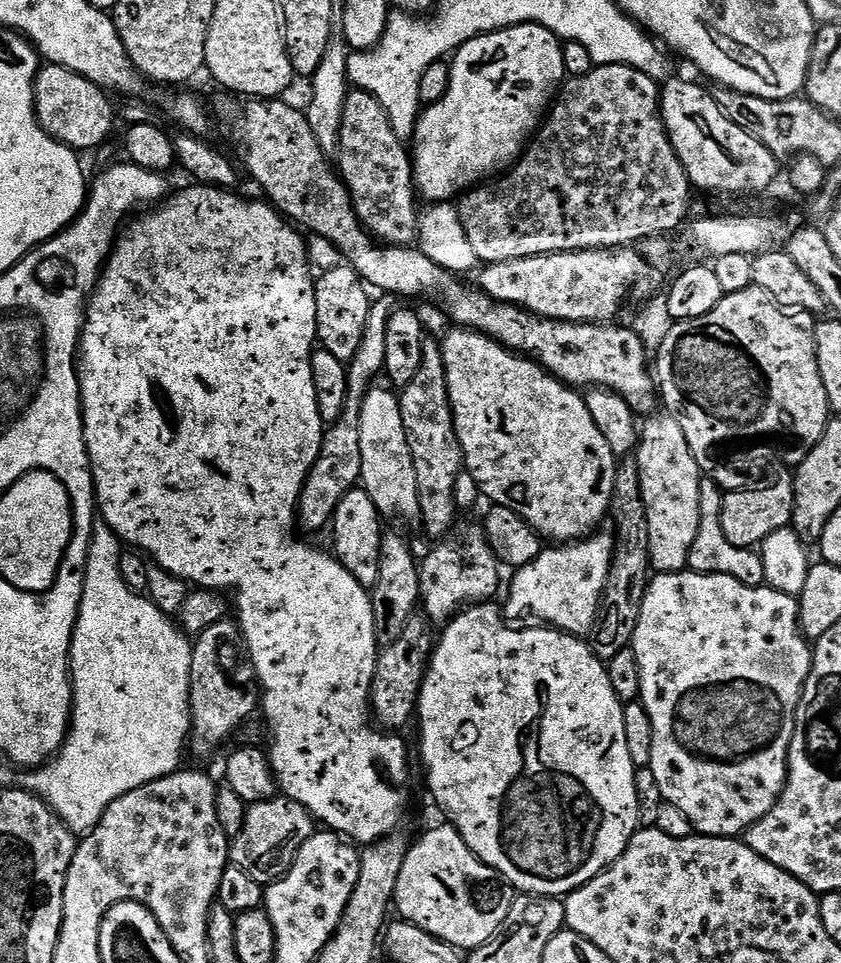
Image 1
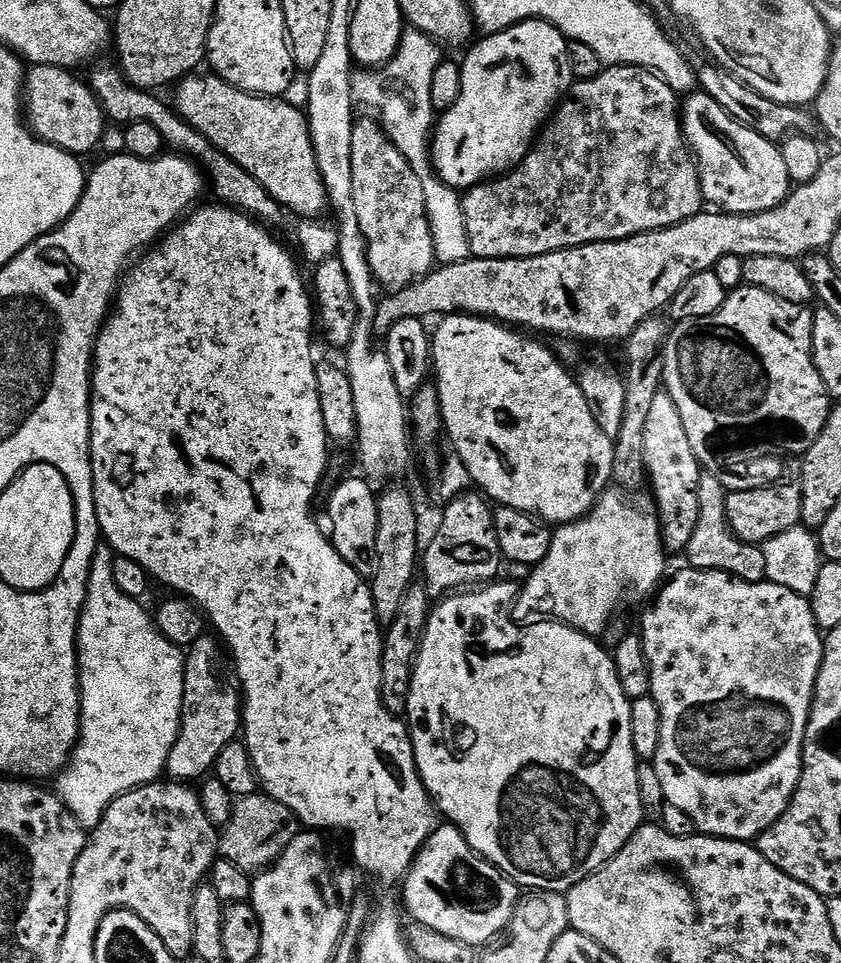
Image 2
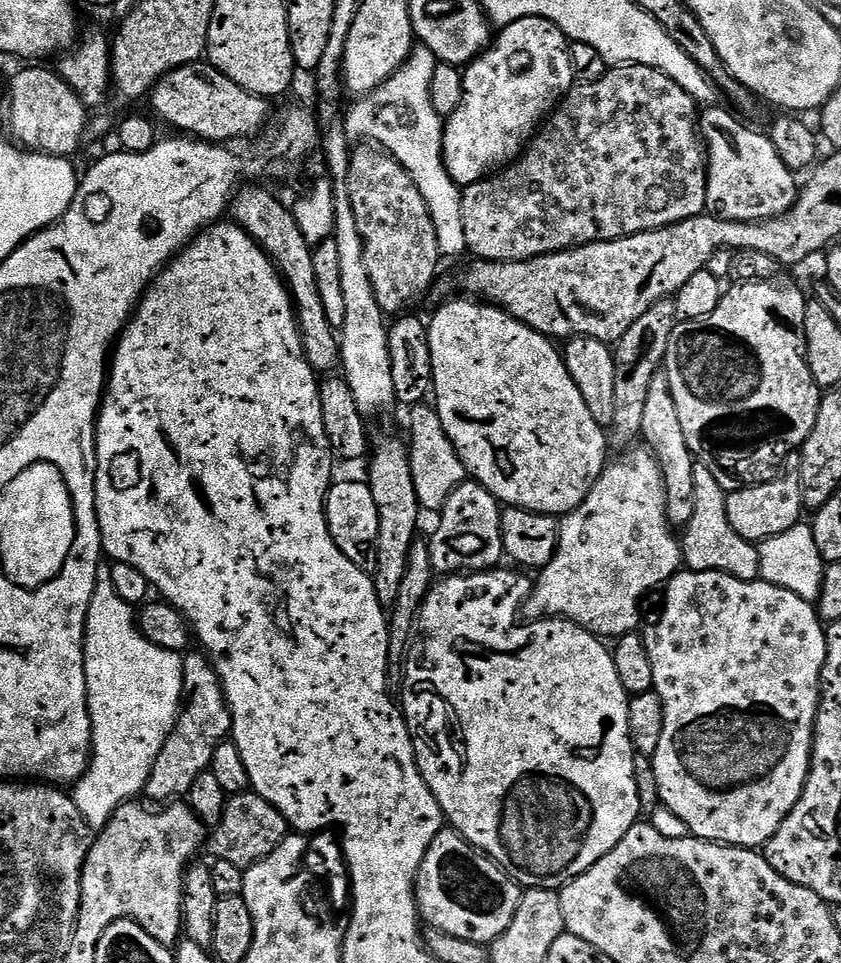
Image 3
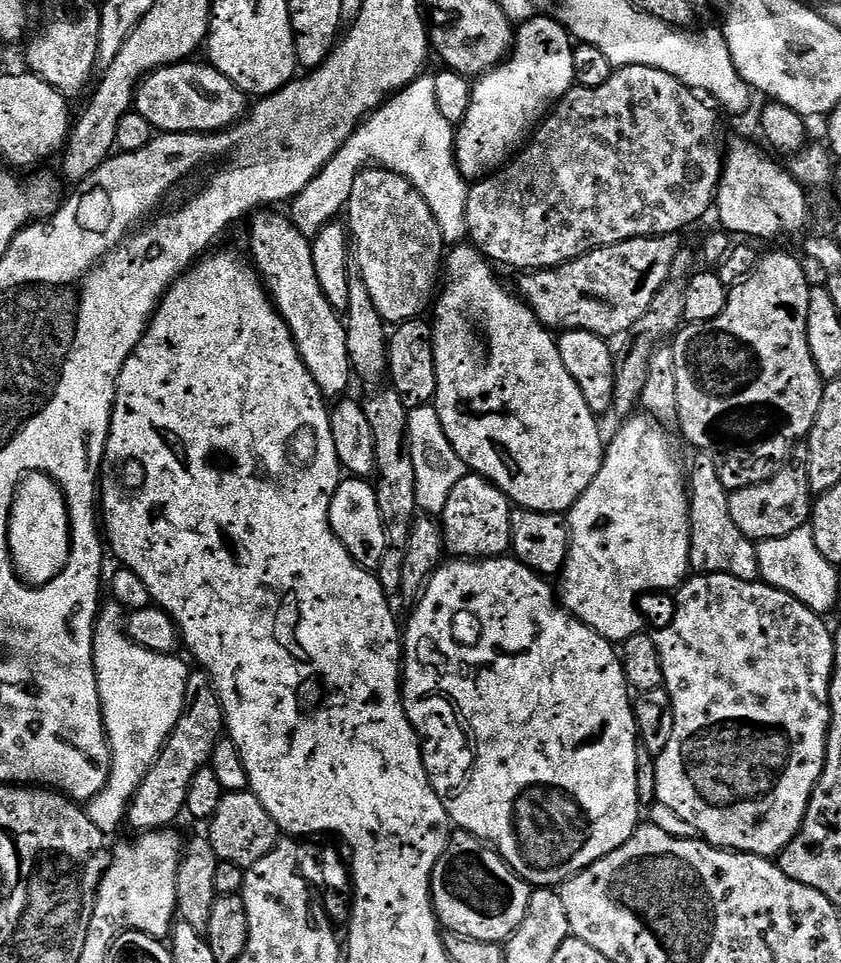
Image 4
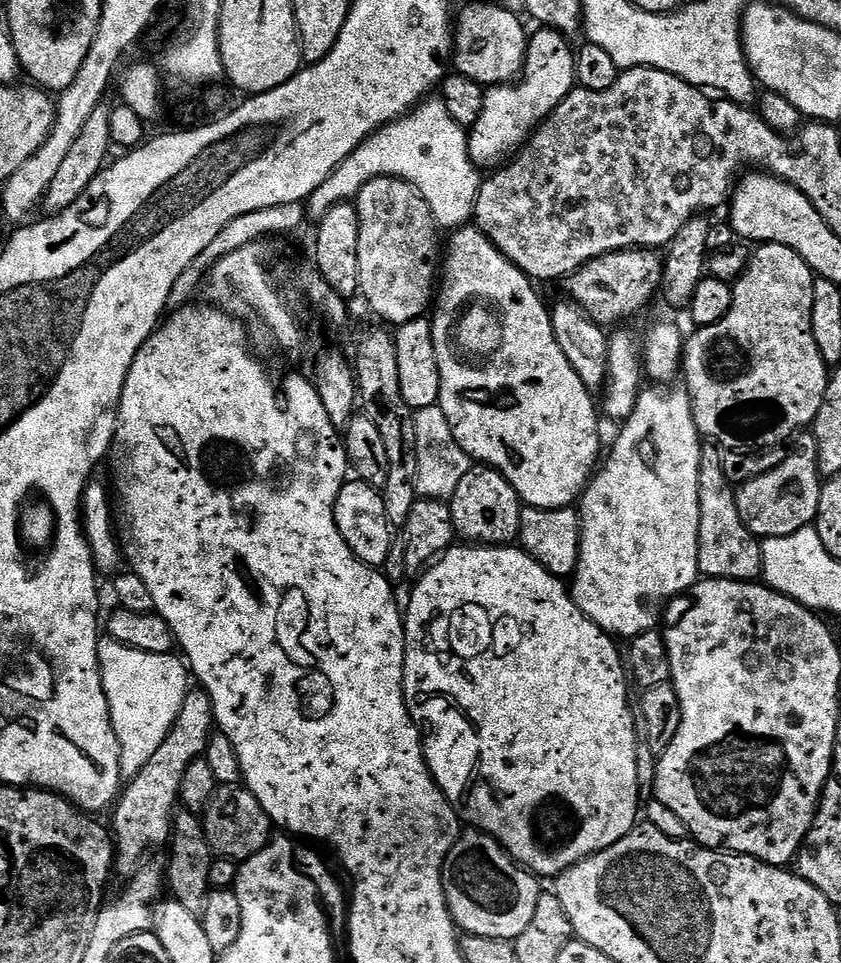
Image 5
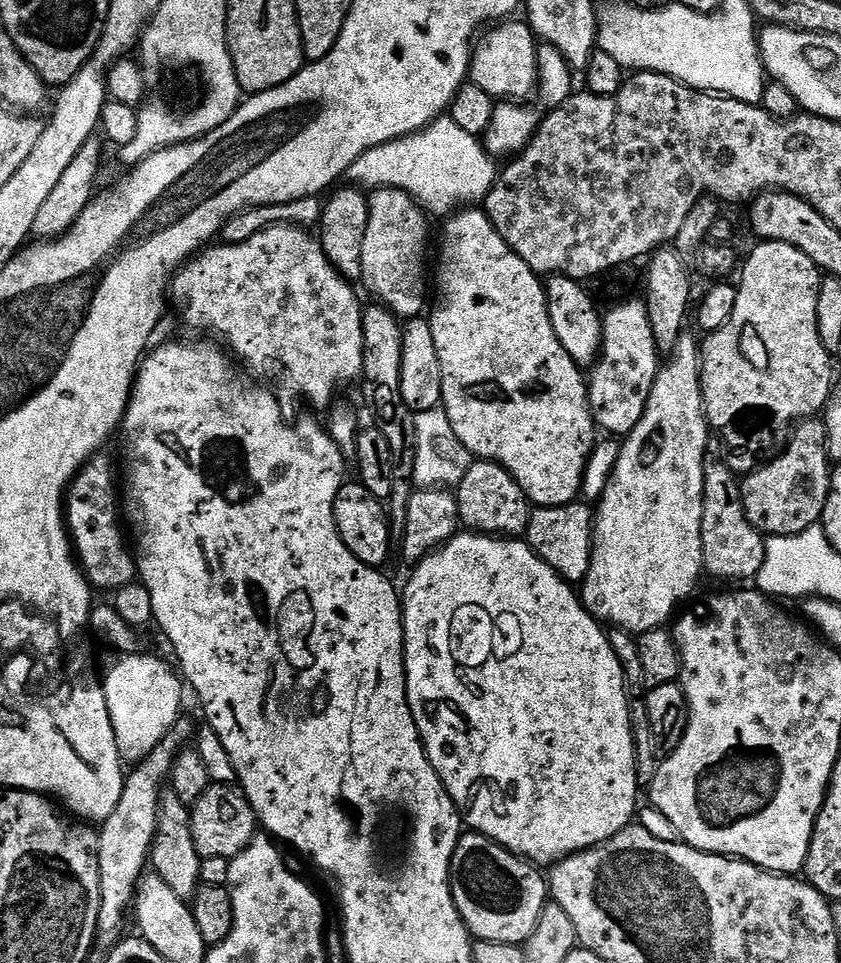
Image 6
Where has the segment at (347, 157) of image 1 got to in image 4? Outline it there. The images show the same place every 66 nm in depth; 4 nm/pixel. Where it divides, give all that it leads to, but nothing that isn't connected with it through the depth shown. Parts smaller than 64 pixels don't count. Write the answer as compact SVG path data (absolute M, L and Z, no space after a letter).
M369 166L356 173L348 199L347 216L346 228L353 246L354 264L355 267L356 264L358 266L357 273L363 278L363 284L379 316L392 326L417 319L432 294L431 286L439 266L441 269L446 250L446 241L438 230L438 222L426 198L422 198L419 190L397 172L379 166Z

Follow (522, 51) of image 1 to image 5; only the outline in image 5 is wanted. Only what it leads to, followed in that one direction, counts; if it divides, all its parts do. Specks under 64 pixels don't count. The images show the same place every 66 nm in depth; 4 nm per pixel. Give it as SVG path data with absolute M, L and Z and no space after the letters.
M541 27L536 31L540 32L533 31L528 38L523 72L515 82L492 86L485 91L482 114L478 114L478 120L468 132L468 156L481 170L495 170L515 156L528 143L529 136L540 127L541 122L572 93L573 88L577 87L576 54L573 45L568 45L571 44L569 37L563 32L555 32L553 28Z

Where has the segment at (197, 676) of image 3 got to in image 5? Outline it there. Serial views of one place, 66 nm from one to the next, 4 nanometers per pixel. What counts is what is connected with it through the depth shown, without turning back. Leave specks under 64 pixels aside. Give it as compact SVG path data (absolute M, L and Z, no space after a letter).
M189 690L170 734L166 734L166 742L162 742L154 758L150 758L150 762L146 762L146 766L142 766L142 770L138 770L138 774L127 781L114 805L110 823L110 832L114 837L114 868L124 878L131 877L141 867L145 859L143 856L151 848L160 848L163 844L165 847L169 843L174 813L180 799L182 774L186 774L186 766L190 766L190 762L203 757L213 731L212 700L203 690Z

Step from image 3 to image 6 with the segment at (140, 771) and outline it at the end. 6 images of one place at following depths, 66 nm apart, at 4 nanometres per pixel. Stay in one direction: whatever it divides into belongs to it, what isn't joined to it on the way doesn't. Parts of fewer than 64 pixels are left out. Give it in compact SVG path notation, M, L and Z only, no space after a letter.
M121 655L109 666L108 673L102 676L106 706L110 710L121 757L131 762L145 760L158 742L166 738L168 731L181 719L180 707L184 704L185 685L177 669L173 665L172 669L166 661L156 656L144 655Z

